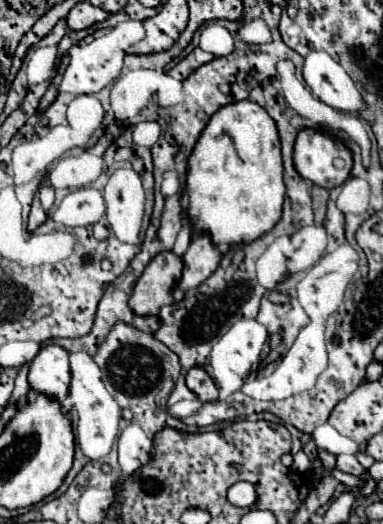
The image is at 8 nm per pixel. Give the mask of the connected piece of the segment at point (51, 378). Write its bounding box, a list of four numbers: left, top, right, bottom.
[28,345,70,403]

